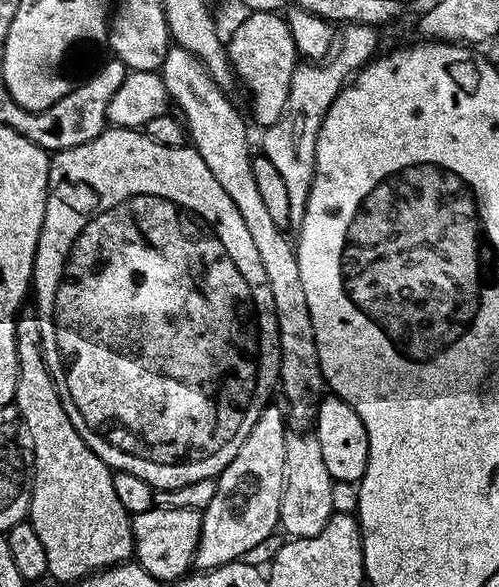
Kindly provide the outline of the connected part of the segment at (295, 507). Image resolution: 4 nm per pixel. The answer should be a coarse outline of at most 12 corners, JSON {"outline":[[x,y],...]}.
{"outline":[[317,435],[286,437],[279,525],[312,537],[333,516]]}

